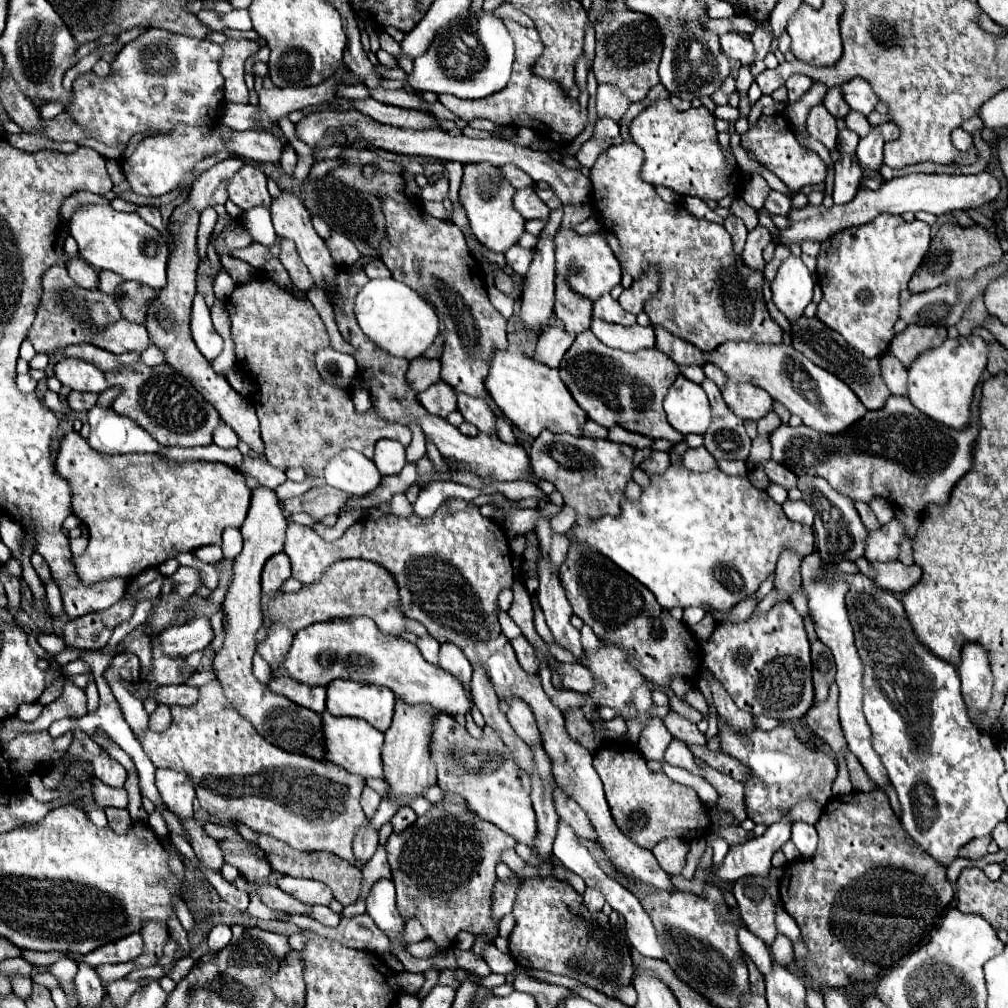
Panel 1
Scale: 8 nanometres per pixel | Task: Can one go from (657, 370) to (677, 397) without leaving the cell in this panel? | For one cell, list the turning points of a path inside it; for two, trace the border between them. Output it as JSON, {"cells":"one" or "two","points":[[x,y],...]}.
{"cells":"two","points":[[680,374],[669,389],[663,401],[663,407],[669,423],[684,436]]}

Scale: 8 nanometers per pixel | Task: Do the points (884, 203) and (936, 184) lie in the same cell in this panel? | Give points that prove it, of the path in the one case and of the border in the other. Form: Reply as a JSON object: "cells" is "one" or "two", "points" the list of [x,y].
{"cells":"one","points":[[910,199]]}

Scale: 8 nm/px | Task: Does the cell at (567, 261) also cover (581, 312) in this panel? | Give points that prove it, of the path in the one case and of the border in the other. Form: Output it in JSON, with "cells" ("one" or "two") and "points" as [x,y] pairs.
{"cells":"two","points":[[556,276],[565,277],[574,292],[589,298],[592,302]]}

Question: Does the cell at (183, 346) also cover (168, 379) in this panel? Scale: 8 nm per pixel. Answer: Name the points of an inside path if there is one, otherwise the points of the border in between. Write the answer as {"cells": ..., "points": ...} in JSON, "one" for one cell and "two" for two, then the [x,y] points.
{"cells":"two","points":[[164,364],[172,366],[183,377],[188,378],[199,390],[199,393],[215,406],[215,409],[220,413],[222,422]]}

